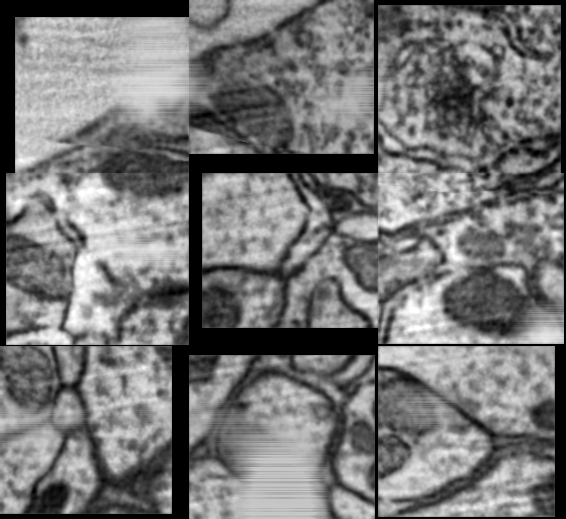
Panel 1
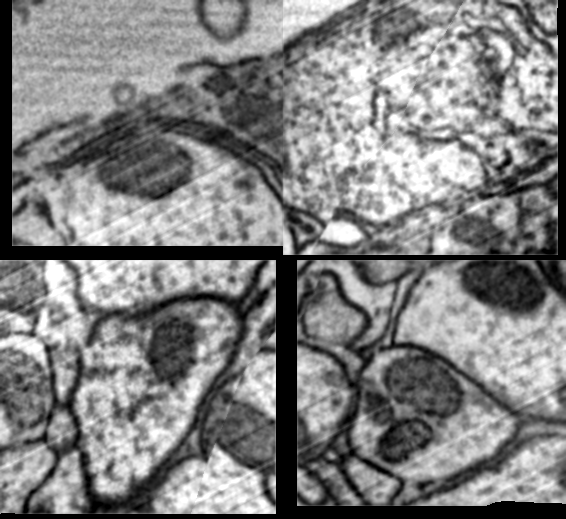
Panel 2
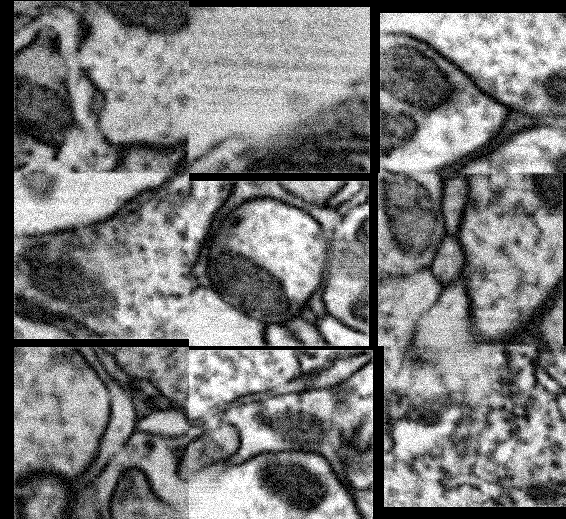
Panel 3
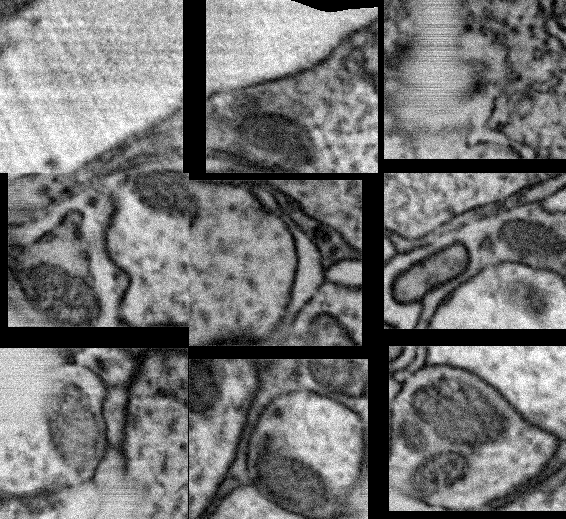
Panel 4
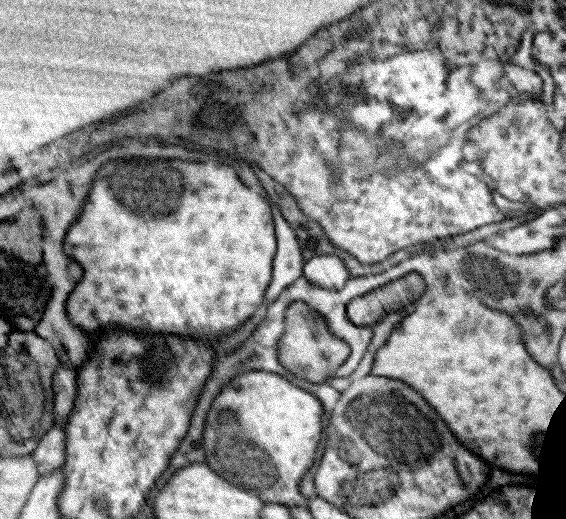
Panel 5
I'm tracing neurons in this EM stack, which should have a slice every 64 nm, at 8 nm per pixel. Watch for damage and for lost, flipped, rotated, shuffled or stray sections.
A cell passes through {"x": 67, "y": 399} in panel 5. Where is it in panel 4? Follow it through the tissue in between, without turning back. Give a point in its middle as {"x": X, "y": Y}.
{"x": 116, "y": 399}

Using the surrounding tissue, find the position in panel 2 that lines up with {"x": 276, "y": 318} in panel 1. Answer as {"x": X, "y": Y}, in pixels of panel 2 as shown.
{"x": 239, "y": 340}

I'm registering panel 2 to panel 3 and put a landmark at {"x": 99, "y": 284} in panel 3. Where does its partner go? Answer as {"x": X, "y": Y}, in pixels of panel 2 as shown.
{"x": 282, "y": 115}

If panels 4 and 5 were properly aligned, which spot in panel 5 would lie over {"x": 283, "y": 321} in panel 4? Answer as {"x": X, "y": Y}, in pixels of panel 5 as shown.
{"x": 255, "y": 305}

